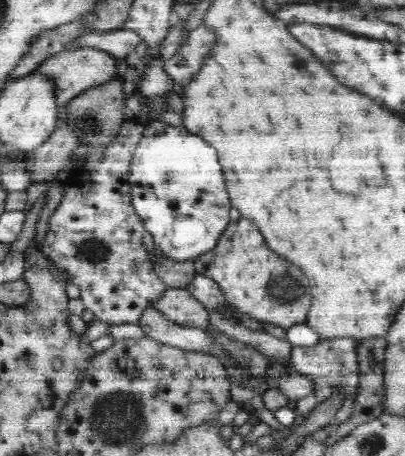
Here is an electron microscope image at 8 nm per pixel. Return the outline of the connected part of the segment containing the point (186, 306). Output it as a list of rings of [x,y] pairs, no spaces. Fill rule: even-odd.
[[[171,288],[153,304],[161,314],[172,323],[183,327],[207,328],[209,310],[201,304],[186,288]]]

